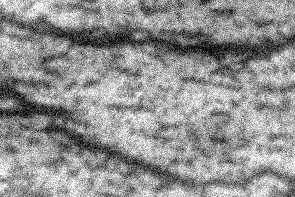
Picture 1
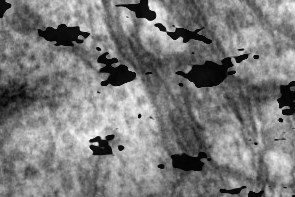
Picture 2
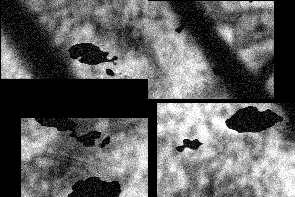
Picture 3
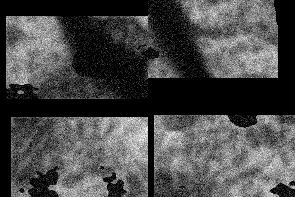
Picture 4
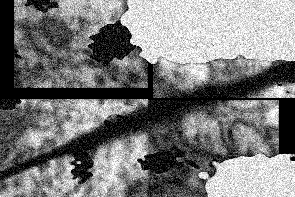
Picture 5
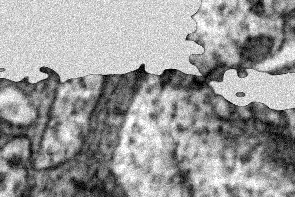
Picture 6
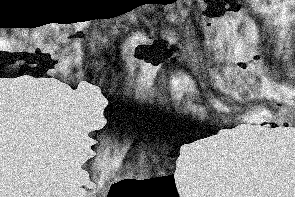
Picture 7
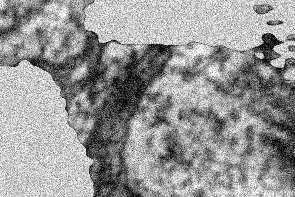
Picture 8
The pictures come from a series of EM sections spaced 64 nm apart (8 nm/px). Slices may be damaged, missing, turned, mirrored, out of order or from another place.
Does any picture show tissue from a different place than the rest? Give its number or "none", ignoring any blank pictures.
1

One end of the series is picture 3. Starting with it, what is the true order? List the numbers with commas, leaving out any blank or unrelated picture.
3, 6, 5, 2, 4, 8, 7

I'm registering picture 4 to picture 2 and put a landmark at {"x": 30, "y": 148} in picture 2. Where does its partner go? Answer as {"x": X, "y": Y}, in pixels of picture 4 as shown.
{"x": 74, "y": 154}

